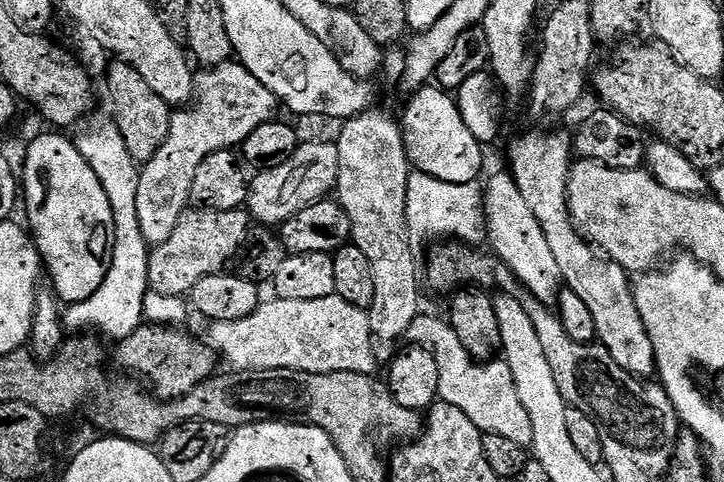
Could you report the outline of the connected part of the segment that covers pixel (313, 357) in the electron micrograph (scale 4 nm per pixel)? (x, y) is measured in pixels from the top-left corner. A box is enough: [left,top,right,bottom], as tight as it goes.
[206,295,376,376]

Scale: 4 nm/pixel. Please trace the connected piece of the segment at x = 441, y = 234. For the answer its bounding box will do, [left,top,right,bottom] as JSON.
[406,171,562,305]

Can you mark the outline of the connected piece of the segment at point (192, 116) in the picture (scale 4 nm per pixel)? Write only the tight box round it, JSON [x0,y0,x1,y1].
[138,62,278,246]

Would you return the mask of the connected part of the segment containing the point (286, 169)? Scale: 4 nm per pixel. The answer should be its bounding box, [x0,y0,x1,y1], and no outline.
[247,143,338,226]

